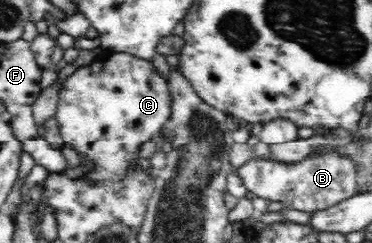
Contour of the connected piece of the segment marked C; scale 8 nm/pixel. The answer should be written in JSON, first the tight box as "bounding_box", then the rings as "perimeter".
{"bounding_box":[55,51,172,184],"perimeter":[[[101,51],[93,62],[77,68],[61,81],[55,118],[64,143],[79,152],[87,172],[81,180],[87,183],[116,184],[125,181],[130,173],[139,170],[139,150],[145,142],[159,136],[172,116],[172,97],[168,80],[155,68],[151,59],[123,51]]]}

